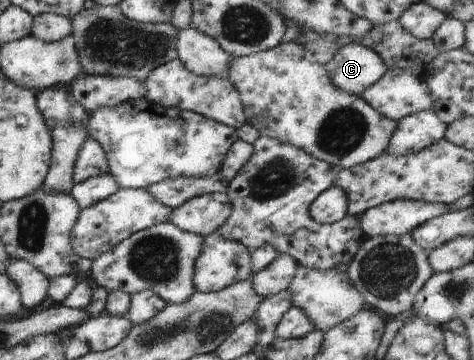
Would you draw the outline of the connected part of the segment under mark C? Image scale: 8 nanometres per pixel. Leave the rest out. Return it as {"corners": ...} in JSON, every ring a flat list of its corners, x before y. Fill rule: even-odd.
{"corners":[[345,44,324,65,329,81,341,91,359,96,387,69,381,58,361,44]]}

